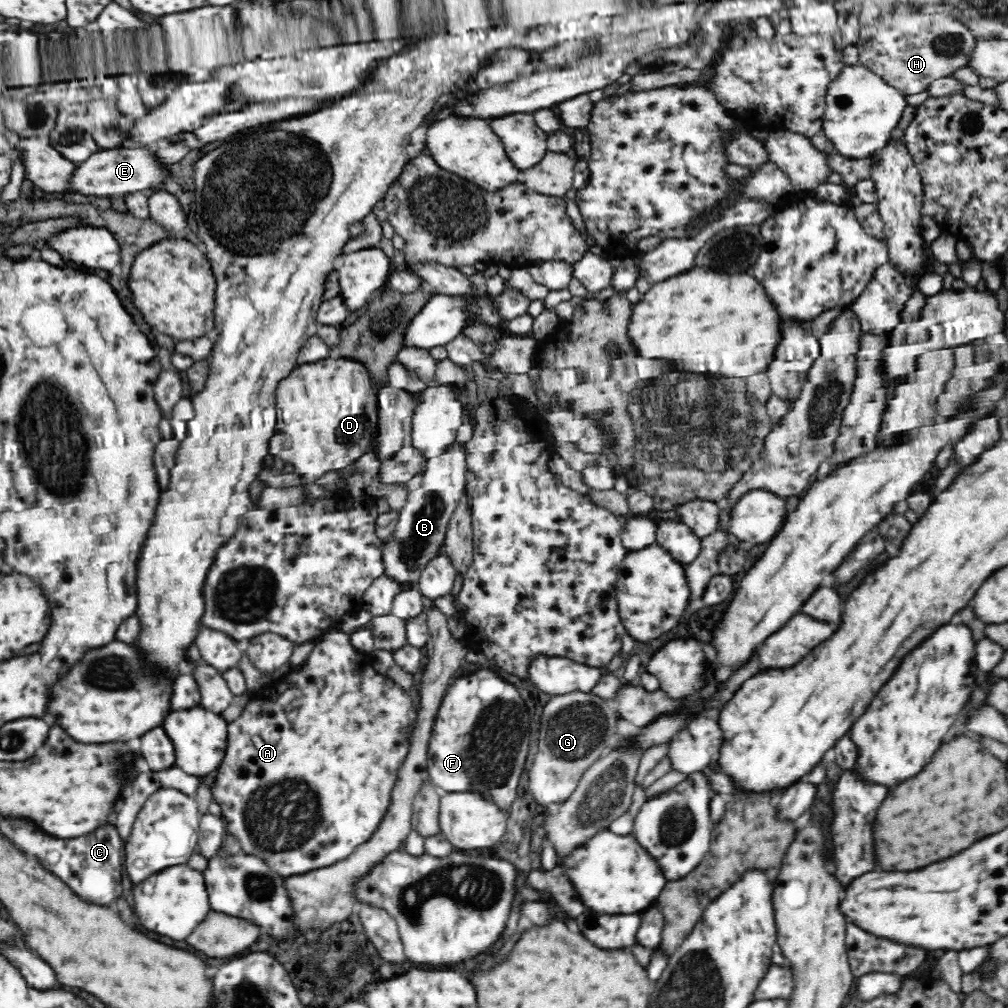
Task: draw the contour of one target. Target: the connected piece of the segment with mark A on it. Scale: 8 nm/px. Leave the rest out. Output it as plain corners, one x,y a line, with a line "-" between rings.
337,630
326,631
303,664
283,679
272,680
268,685
257,690
240,717
227,726
228,749
211,782
215,810
225,823
227,836
234,836
240,842
241,852
246,856
259,858
280,877
306,874
306,872
312,872
314,868
326,868
341,860
346,860
355,848
372,838
389,810
398,770
402,762
406,760
413,742
418,708
416,696
404,691
390,678
383,677
374,668
372,661
370,654
363,653
352,645
347,634

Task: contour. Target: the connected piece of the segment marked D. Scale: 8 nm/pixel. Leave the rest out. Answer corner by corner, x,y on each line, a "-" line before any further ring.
328,356
315,363
304,363
279,381
275,392
277,424
270,438
268,456
265,456
259,480
268,487
288,488
310,484
327,472
345,469
366,452
370,452
378,436
377,396
368,371
358,360

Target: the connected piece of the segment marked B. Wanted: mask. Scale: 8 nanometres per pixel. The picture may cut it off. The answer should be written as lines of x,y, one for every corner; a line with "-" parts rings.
455,440
444,452
427,459
422,486
408,494
408,502
399,511
394,538
382,544
386,573
399,583
417,582
429,560
442,552
448,521
451,519
459,496
466,486
466,444

